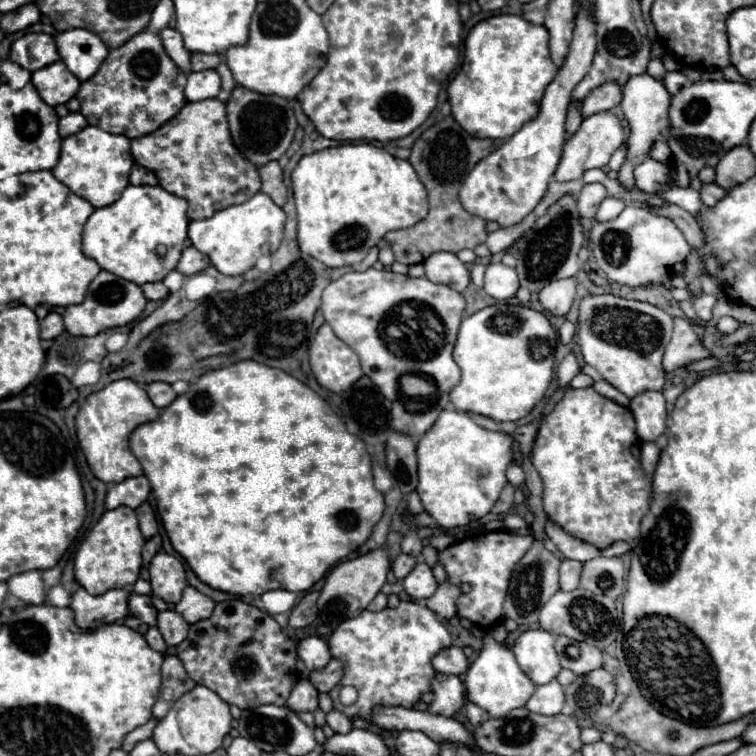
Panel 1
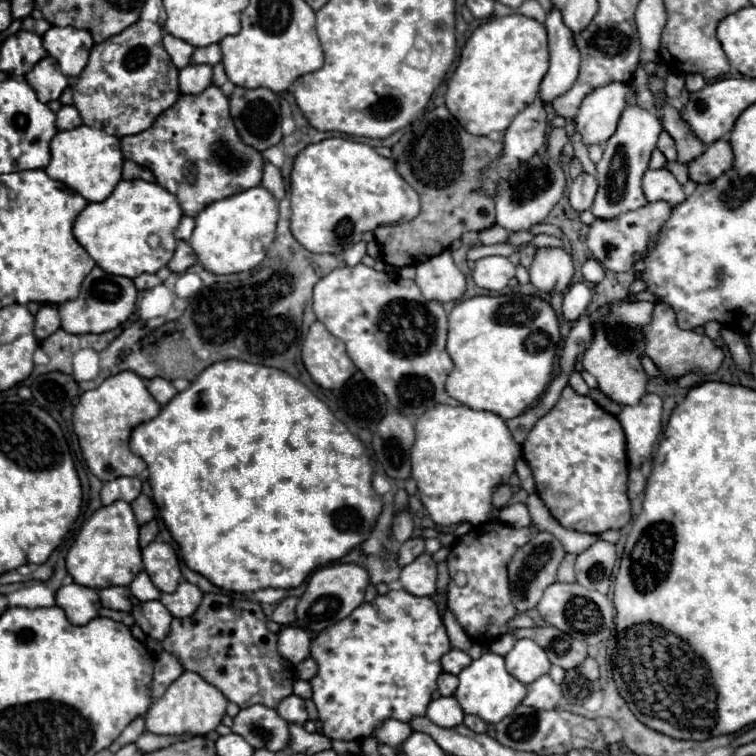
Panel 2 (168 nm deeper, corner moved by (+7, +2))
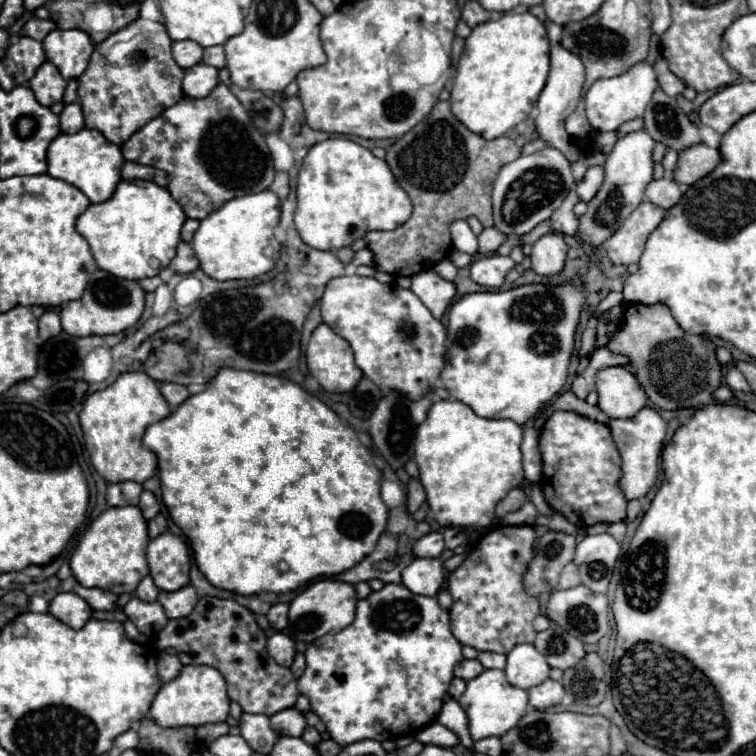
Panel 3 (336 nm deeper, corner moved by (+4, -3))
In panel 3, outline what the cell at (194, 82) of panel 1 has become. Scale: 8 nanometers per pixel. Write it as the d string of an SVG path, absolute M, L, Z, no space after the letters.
M198 63L186 69L186 75L182 79L184 95L194 97L194 99L206 97L216 85L218 85L218 69L204 63Z

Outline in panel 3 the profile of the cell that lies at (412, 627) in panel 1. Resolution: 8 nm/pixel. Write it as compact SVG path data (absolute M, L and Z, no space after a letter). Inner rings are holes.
M388 583L384 589L358 601L356 609L358 617L352 621L352 627L330 631L306 649L306 671L298 679L298 689L310 699L312 711L322 719L330 737L340 747L362 739L384 741L416 735L416 731L436 721L444 703L442 695L446 695L454 678L454 665L464 659L462 645L451 633L448 613L438 605L436 597L414 595L404 585L394 583ZM384 607L392 611L392 619L396 619L400 631L380 631L380 611L384 611Z

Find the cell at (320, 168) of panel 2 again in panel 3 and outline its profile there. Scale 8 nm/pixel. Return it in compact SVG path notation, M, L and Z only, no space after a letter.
M326 139L316 143L298 173L296 229L302 241L320 251L338 251L352 247L356 239L370 231L392 231L412 215L408 193L392 179L388 163L374 157L372 151L350 139Z

